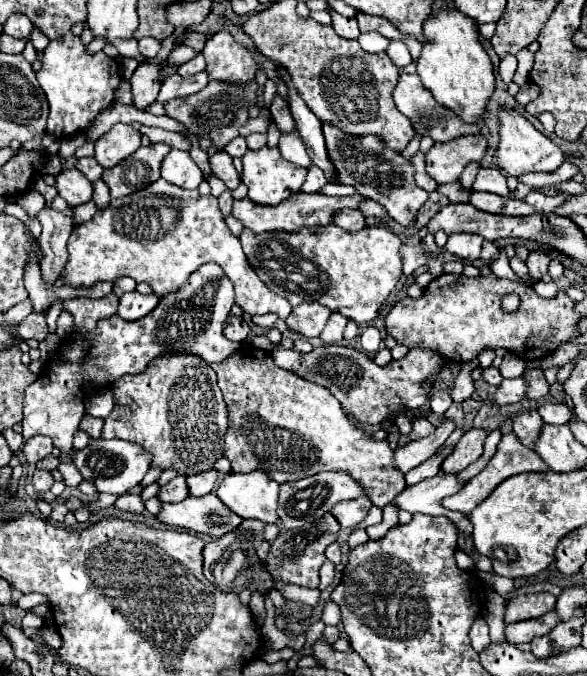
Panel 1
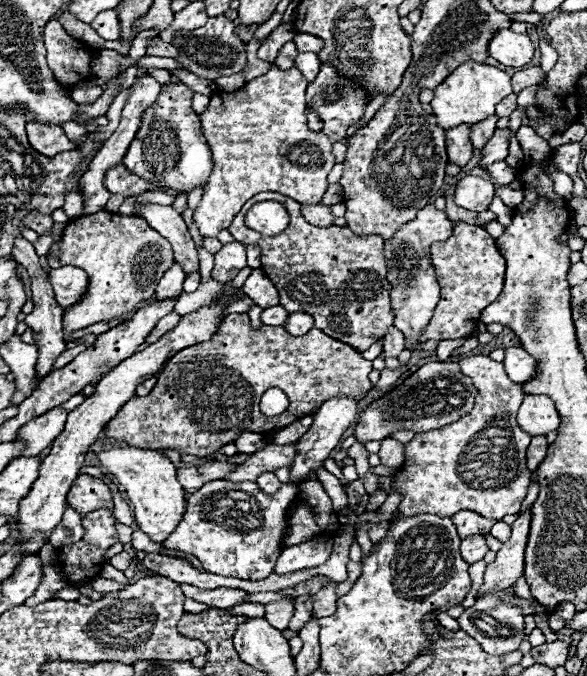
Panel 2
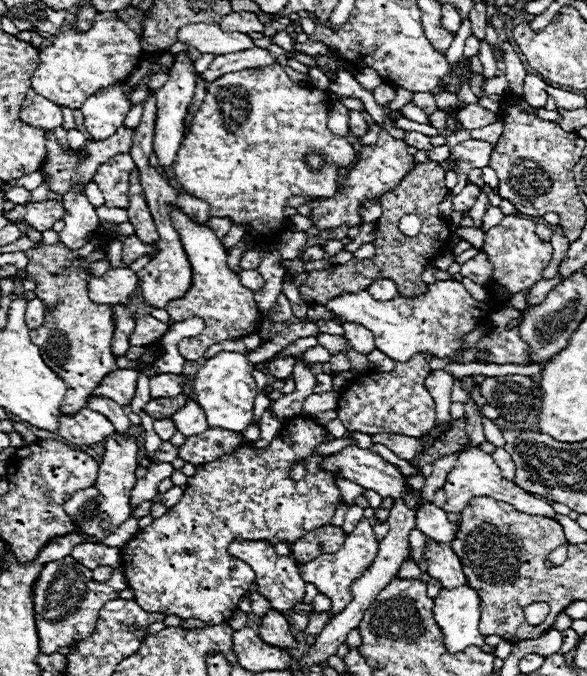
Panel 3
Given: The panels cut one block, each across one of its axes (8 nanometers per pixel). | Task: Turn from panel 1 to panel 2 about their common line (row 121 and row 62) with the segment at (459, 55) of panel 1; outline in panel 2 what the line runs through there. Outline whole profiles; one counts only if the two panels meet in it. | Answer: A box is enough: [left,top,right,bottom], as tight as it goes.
[432,62,512,130]

